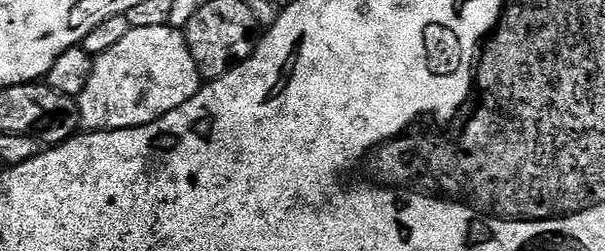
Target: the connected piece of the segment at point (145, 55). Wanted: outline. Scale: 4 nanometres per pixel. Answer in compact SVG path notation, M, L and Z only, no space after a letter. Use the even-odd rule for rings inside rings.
M169 24L156 27L138 27L132 29L122 39L122 43L114 43L110 51L99 54L93 60L90 83L86 83L86 91L79 95L80 123L88 131L111 131L113 129L133 129L154 123L162 115L174 111L174 107L182 107L186 99L200 90L202 78L198 67L194 63L194 55L190 53L188 41L179 28L173 28ZM156 45L162 45L162 57L156 49Z

